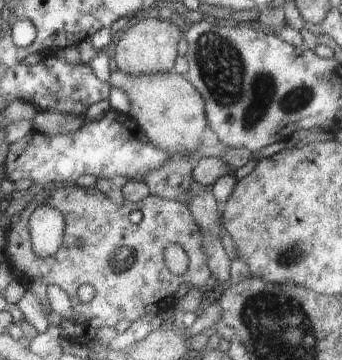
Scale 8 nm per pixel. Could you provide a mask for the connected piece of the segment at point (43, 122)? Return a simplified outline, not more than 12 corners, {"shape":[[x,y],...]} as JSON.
{"shape":[[40,112],[33,129],[50,137],[77,134],[85,116]]}

